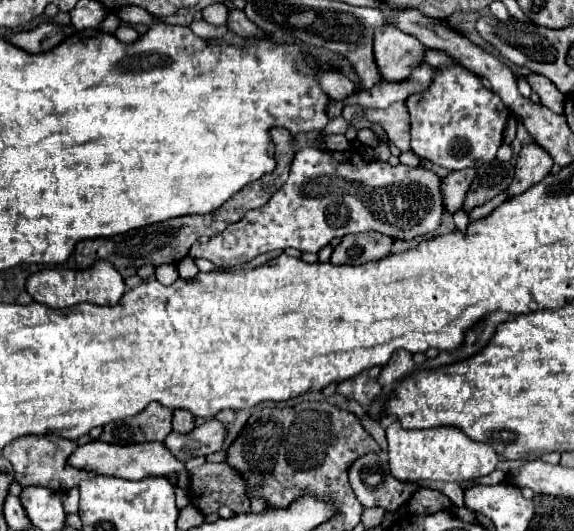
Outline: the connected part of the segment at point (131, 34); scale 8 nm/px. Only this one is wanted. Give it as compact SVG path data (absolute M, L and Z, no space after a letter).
M120 24L120 26L118 26L118 30L114 32L114 36L116 36L118 40L122 40L122 42L130 44L130 42L134 42L134 40L138 38L138 32L136 32L132 26L128 26L128 24Z

